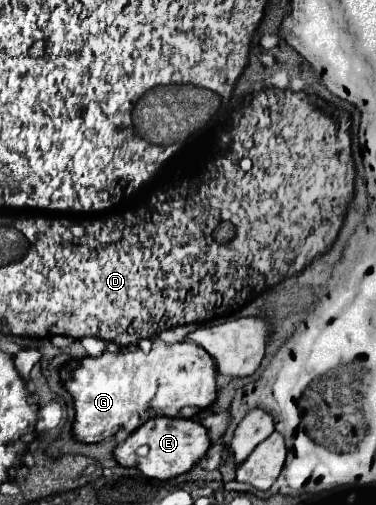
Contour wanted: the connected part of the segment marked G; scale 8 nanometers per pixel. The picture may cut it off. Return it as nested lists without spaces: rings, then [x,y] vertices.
[[[152,339],[150,351],[102,353],[100,357],[78,359],[64,387],[72,395],[76,419],[72,435],[80,443],[98,443],[116,435],[120,429],[132,433],[154,415],[166,417],[196,417],[216,399],[214,361],[206,351],[192,351],[192,345],[182,341],[166,345]]]

